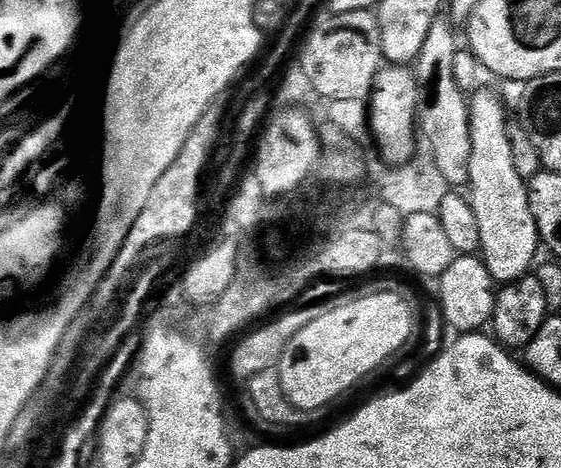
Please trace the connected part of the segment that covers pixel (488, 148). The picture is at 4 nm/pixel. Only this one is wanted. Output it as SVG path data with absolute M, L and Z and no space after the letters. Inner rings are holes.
M490 88L481 90L469 99L472 160L468 186L474 189L472 205L476 222L480 224L480 257L495 283L505 284L531 273L534 257L540 251L540 239L536 216L530 207L528 182L521 178L513 159L515 139L510 138L506 106L492 91Z

